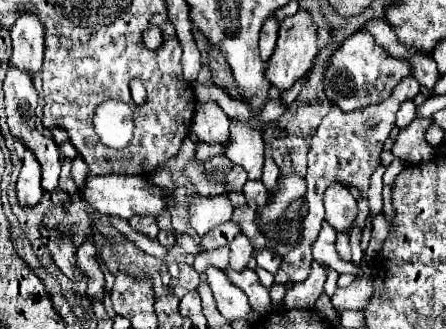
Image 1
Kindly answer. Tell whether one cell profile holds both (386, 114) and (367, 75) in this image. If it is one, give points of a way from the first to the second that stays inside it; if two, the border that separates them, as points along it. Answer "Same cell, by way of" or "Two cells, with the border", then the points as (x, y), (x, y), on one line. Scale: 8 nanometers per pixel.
Two cells, with the border (333, 105), (339, 106), (344, 112), (353, 112), (366, 106), (379, 104), (390, 97), (394, 88), (403, 79), (413, 77)

